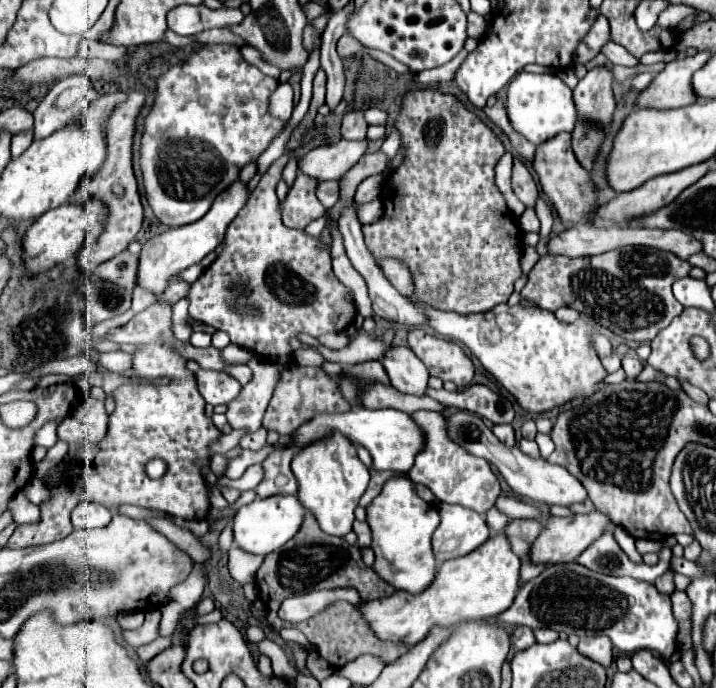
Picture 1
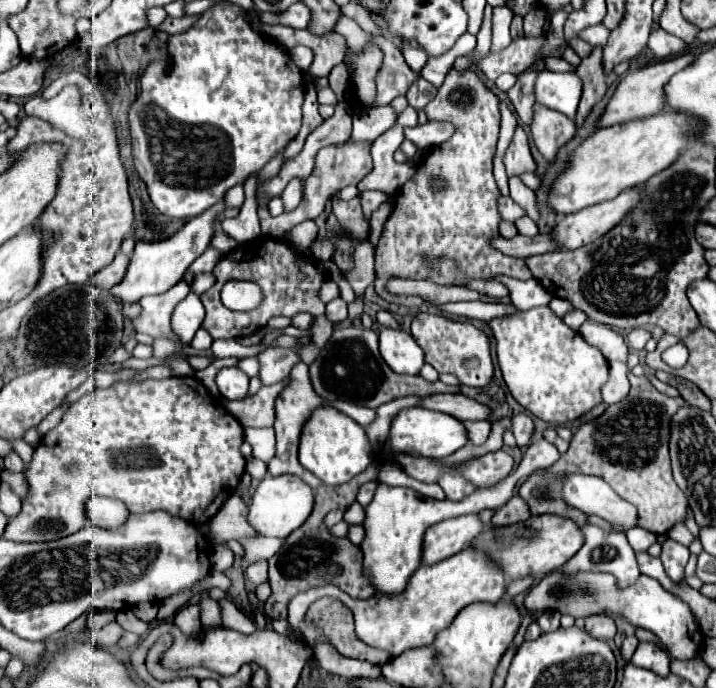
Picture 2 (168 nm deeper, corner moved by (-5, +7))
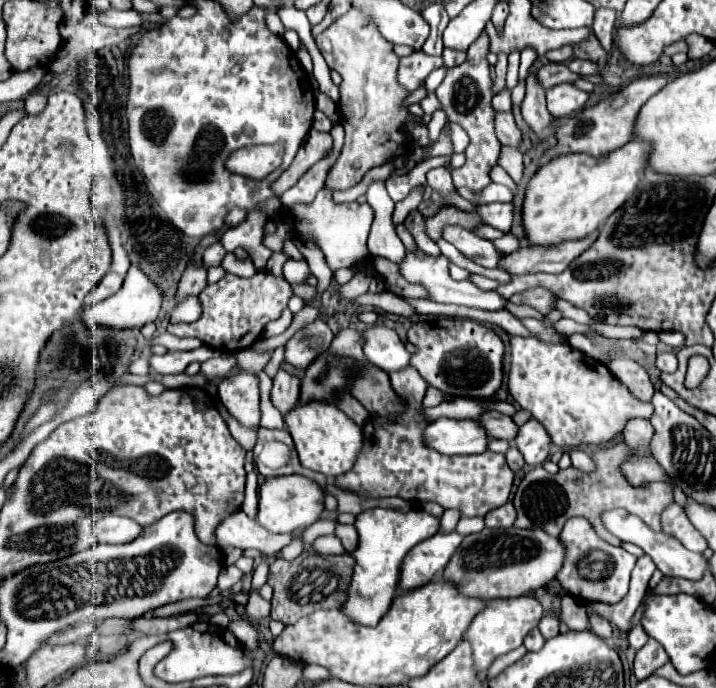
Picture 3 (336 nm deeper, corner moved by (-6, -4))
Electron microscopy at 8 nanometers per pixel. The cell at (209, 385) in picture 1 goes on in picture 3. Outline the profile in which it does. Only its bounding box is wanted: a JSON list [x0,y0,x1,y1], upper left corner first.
[218,373,260,425]

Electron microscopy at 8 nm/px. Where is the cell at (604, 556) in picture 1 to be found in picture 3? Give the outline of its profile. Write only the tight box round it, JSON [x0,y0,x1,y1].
[556,517,636,605]

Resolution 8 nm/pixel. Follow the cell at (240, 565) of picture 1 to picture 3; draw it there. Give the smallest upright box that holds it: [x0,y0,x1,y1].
[280,541,304,561]

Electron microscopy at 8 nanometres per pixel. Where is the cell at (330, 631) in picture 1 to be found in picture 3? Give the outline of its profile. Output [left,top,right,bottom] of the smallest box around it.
[268,551,354,623]

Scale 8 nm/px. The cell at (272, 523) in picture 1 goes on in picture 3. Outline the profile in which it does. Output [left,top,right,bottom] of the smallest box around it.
[256,475,324,533]

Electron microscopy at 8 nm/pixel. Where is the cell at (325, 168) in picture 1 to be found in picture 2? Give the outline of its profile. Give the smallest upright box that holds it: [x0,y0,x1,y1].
[351,104,397,142]

